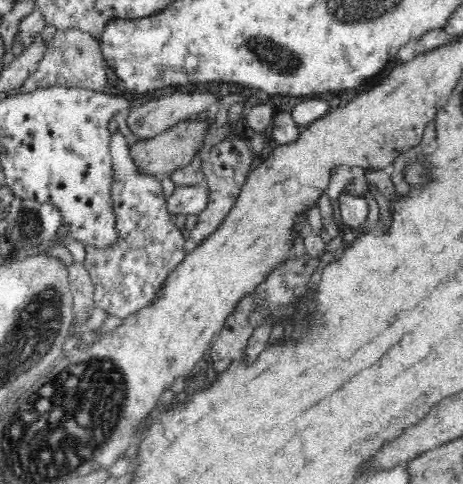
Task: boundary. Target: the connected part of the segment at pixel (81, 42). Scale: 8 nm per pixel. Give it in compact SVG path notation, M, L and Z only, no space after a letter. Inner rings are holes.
M75 26L58 30L49 41L49 46L45 50L45 56L43 56L37 72L32 74L28 78L28 82L25 82L20 89L22 92L29 92L55 85L100 92L105 92L107 88L111 87L109 63L105 60L98 37Z

